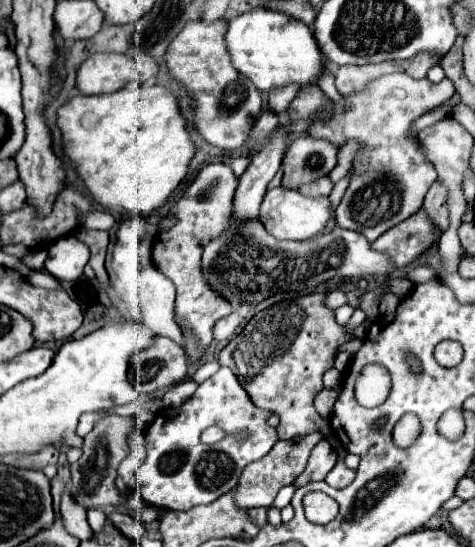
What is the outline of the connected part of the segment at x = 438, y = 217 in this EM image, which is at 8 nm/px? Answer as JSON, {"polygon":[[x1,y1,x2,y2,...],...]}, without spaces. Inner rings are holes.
{"polygon":[[437,180,423,202,423,208,429,212,431,220,441,228,447,230,449,226,449,208,447,208,447,188,443,188,443,184]]}

